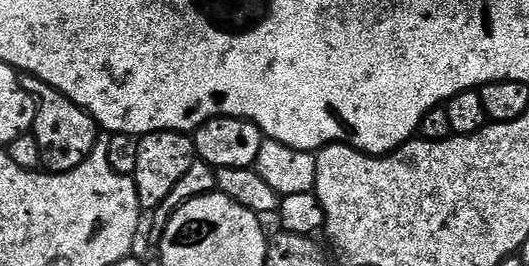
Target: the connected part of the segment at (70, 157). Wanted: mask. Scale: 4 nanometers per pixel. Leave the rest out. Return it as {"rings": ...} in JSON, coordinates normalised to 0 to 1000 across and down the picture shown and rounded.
{"rings":[[[42,282],[42,316],[45,350],[53,350],[53,365],[60,365],[72,391],[60,500],[68,515],[68,545],[76,545],[79,628],[106,658],[144,635],[189,530],[185,466],[166,421],[151,410],[151,395],[144,395],[91,316],[79,312],[64,282]]]}

